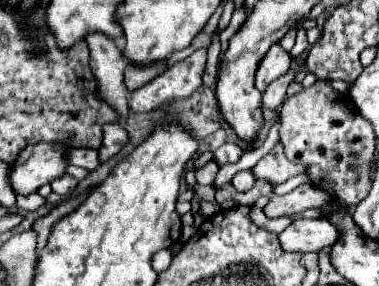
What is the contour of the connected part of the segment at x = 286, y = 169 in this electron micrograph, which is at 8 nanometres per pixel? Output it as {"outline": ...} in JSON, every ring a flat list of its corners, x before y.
{"outline":[[277,141,277,145,252,168,256,180,265,179,272,184,284,183,287,179,305,173,305,165,295,165,283,155,283,145]]}

